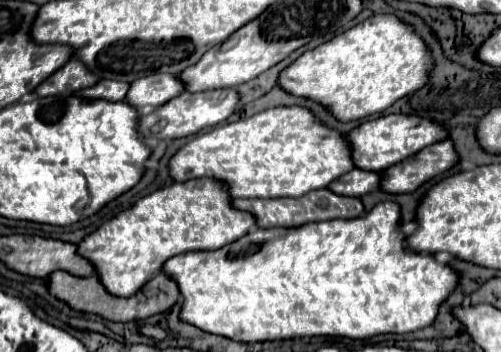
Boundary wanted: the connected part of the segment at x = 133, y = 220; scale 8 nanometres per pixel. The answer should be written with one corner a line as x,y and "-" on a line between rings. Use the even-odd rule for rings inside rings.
193,179
173,183
139,199
133,207
121,211
89,233
77,245
77,253
93,263
101,285
109,293
129,297
139,291
151,275
159,273
161,265
169,257
185,251
221,249
253,227
255,219
251,213
231,207
231,199
223,183
213,179

